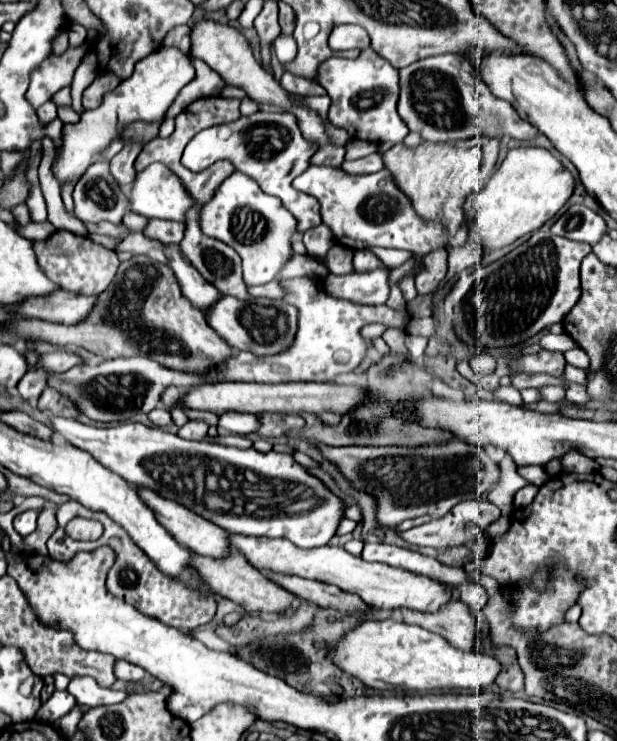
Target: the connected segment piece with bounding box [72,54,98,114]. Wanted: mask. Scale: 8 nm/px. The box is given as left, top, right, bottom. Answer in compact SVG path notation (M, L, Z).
M88 54L82 64L78 66L76 74L74 74L74 82L72 82L72 108L82 114L84 106L82 106L82 90L86 88L86 82L92 82L92 78L96 78L98 66L96 66L96 56Z

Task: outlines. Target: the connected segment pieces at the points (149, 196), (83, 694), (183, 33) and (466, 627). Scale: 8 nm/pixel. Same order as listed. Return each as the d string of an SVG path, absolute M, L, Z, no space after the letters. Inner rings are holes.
M150 164L146 170L142 170L132 186L130 192L130 206L136 214L142 214L146 218L158 218L158 220L176 220L186 222L186 212L192 208L194 200L180 182L180 178L164 164Z
M72 678L68 692L72 692L78 700L78 704L84 706L104 706L104 704L116 704L126 698L126 692L118 692L112 688L100 688L96 680L92 678Z
M176 26L166 36L166 46L178 46L180 50L188 52L188 26Z
M462 600L448 602L438 612L398 608L398 616L402 616L402 620L408 624L422 626L434 634L440 634L442 638L448 638L448 642L458 650L474 650L476 646L478 622L472 616L472 608Z

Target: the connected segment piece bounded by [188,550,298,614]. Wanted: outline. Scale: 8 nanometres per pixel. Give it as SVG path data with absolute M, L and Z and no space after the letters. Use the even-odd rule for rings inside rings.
M234 550L226 558L208 558L208 556L200 556L196 552L190 552L190 556L192 558L188 560L188 566L192 570L196 570L198 578L204 578L204 584L212 586L212 590L218 596L240 604L248 612L262 610L262 612L270 612L270 614L280 614L280 612L286 612L288 608L298 606L296 596L292 596L288 590L284 590L282 586L278 586L272 580L268 580L266 576L262 576L254 566L248 564L248 560L242 554L238 554Z

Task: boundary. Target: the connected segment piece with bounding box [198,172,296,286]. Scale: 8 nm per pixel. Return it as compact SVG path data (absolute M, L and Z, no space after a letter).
M242 172L230 174L216 188L212 200L202 204L198 218L202 234L232 246L240 254L244 262L242 276L246 286L258 286L274 280L280 272L280 266L284 266L284 262L292 256L290 238L296 232L292 214L284 210L278 198L264 194L260 186L256 186L256 182Z

